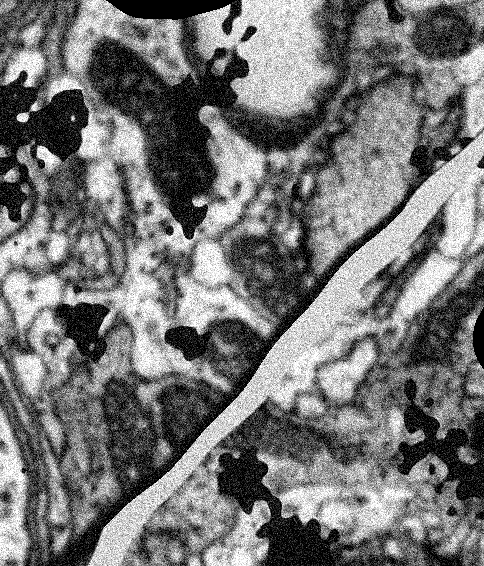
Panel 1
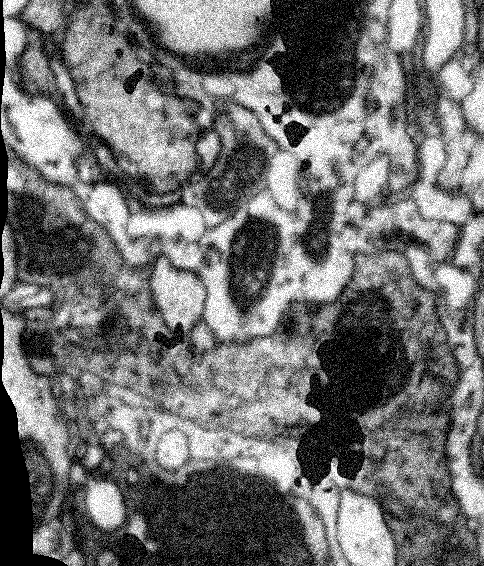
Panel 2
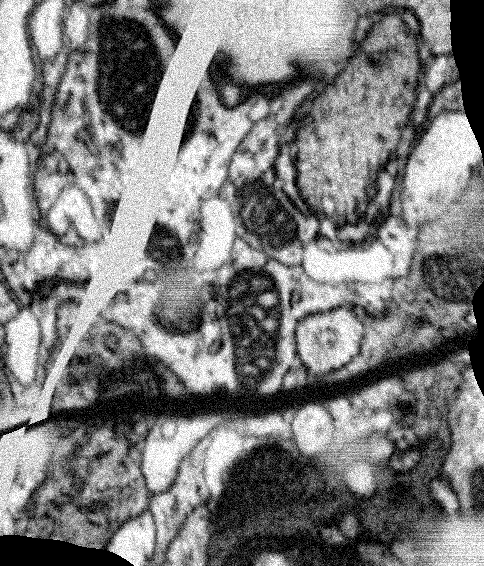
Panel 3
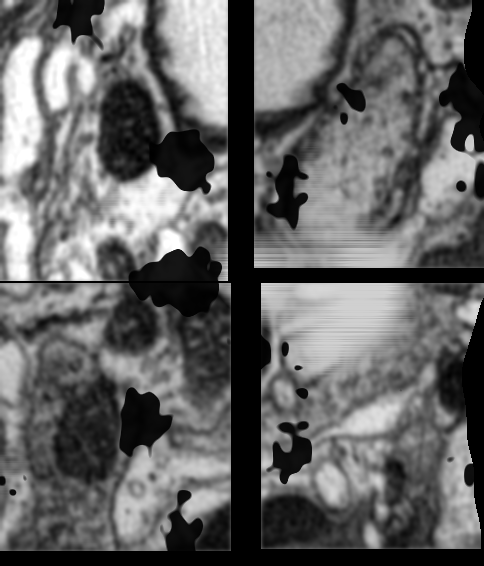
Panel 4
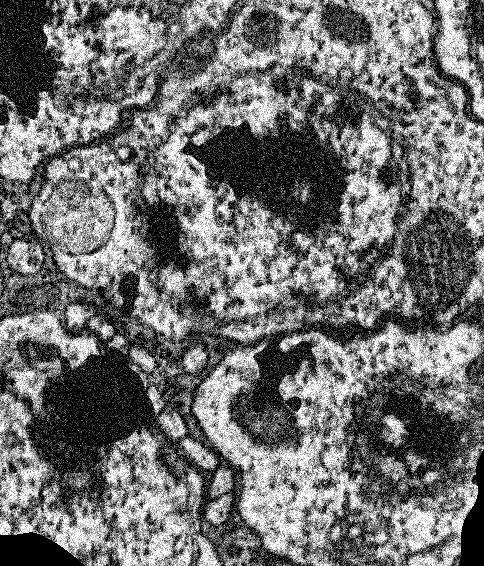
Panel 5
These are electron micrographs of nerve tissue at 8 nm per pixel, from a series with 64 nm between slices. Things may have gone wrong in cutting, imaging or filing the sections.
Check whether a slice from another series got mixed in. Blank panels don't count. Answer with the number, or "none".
5

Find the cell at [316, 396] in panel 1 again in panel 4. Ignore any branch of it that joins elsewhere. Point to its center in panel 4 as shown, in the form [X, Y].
[285, 397]

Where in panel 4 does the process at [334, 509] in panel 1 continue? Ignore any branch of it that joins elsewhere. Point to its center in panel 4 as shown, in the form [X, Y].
[333, 485]

